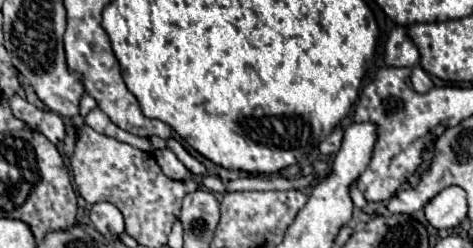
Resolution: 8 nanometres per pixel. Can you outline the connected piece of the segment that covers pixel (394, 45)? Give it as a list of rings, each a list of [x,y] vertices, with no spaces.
[[[395,27],[387,39],[385,63],[389,67],[415,67],[419,61],[419,49],[407,35],[407,27]]]

